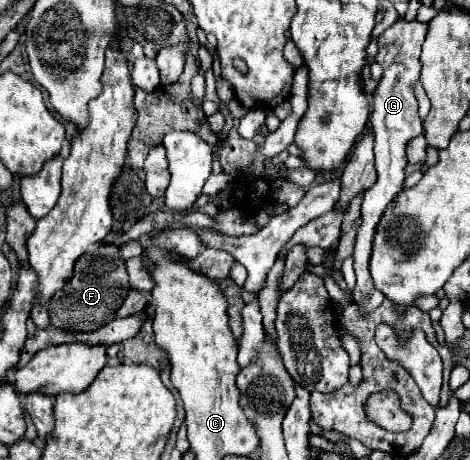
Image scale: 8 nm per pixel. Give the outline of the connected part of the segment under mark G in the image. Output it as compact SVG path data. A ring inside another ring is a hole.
M399 19L395 21L381 37L379 37L379 53L375 61L383 67L383 79L379 81L377 91L373 93L373 133L375 133L375 169L377 169L377 181L371 185L371 189L365 191L365 199L361 205L361 225L357 227L357 237L355 237L355 249L353 249L353 259L355 259L355 277L357 285L351 291L353 293L353 303L359 307L361 315L371 313L383 303L383 293L373 289L373 281L369 275L369 259L371 259L371 247L373 247L373 235L377 229L377 223L381 221L385 209L389 203L395 199L399 189L403 189L403 179L405 179L405 167L407 167L407 157L405 157L405 145L411 137L417 137L423 133L423 121L417 113L417 101L413 95L413 81L419 79L421 73L421 45L425 41L427 33L427 23L419 21L405 21Z

